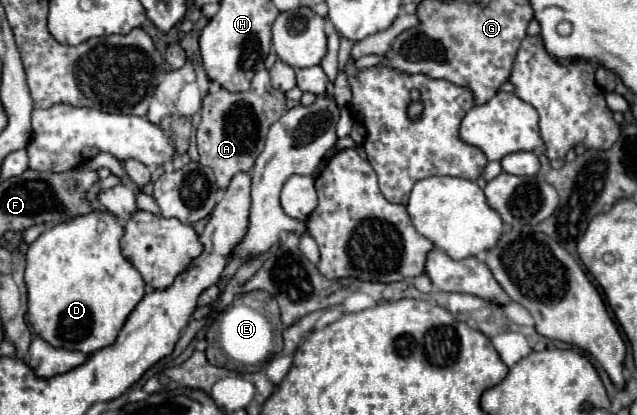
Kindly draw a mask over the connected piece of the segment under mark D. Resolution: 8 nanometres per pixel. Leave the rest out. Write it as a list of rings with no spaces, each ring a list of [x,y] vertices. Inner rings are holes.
[[[108,211],[80,215],[72,223],[60,223],[46,229],[26,251],[26,289],[28,289],[28,321],[32,331],[56,349],[80,351],[92,355],[102,347],[114,345],[126,317],[144,297],[144,279],[122,257],[120,239],[124,229]]]

